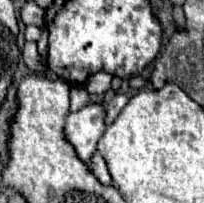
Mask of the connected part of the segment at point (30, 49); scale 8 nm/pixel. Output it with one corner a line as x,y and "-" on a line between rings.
26,42
24,44
24,50
22,50
22,60
26,62
26,66
34,72
40,72
42,70
42,66
40,66
40,62
38,62
38,52
36,52
36,44
32,44
32,42

